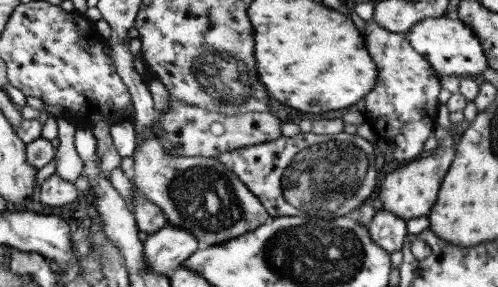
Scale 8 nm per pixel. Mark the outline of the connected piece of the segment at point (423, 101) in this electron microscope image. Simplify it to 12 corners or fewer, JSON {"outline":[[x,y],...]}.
{"outline":[[366,22],[378,83],[365,123],[394,143],[425,155],[441,83],[407,32]]}

